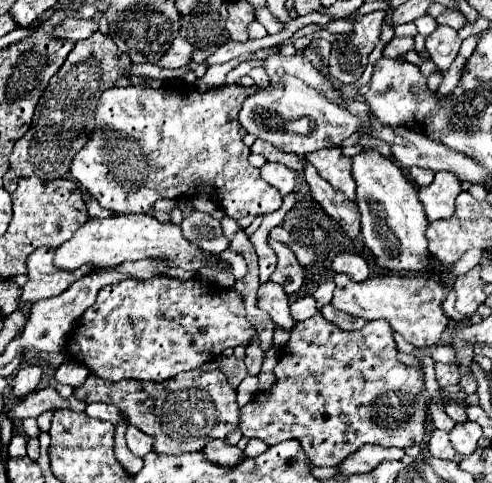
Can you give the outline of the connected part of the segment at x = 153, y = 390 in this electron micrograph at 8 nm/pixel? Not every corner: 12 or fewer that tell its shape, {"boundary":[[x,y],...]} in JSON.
{"boundary":[[222,371],[168,383],[104,383],[90,375],[86,403],[112,403],[182,455],[228,437],[240,423]]}

